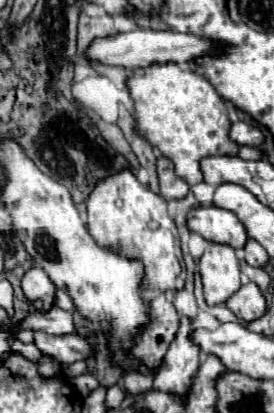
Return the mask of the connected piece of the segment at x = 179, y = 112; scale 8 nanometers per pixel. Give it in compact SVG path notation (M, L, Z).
M174 63L152 65L136 69L134 77L128 79L128 87L136 105L138 133L174 163L176 175L188 185L204 181L200 169L200 161L204 157L238 155L240 145L230 139L232 123L228 119L228 105L204 77L184 71Z

